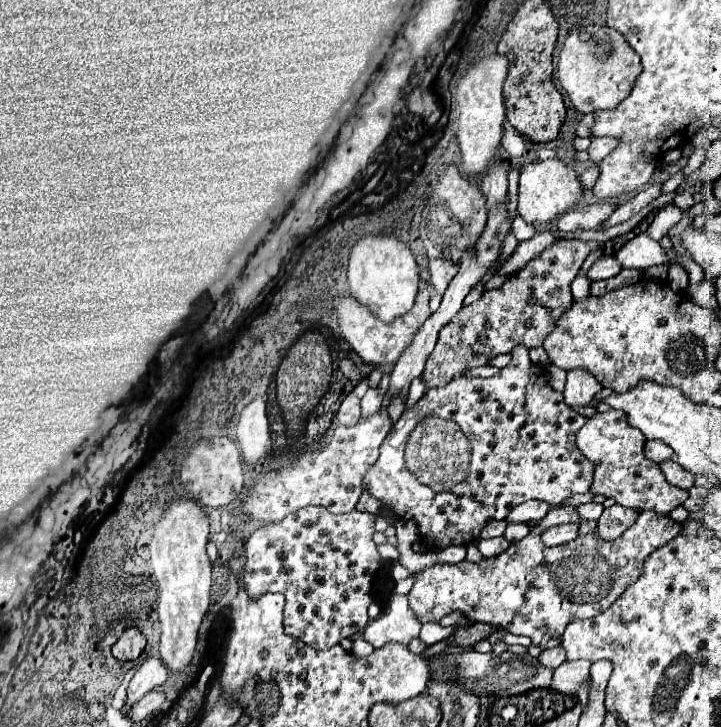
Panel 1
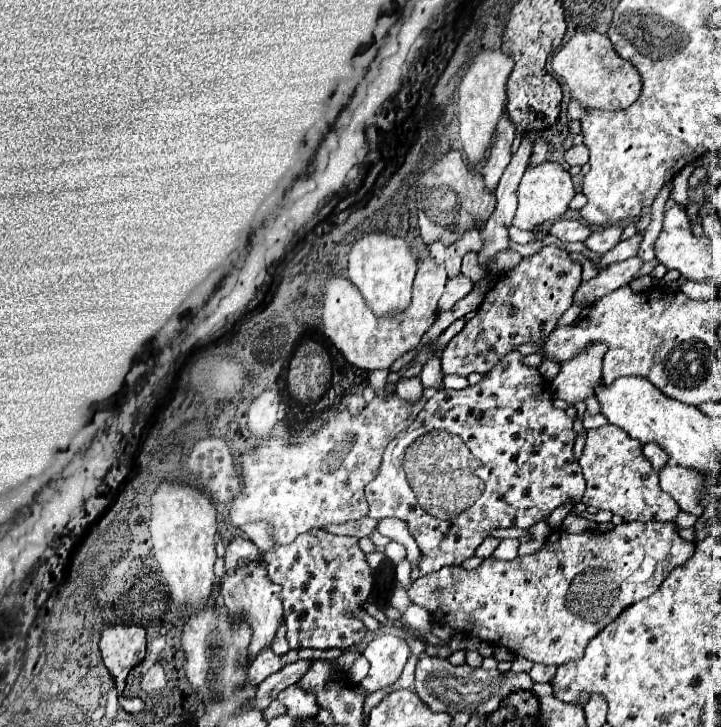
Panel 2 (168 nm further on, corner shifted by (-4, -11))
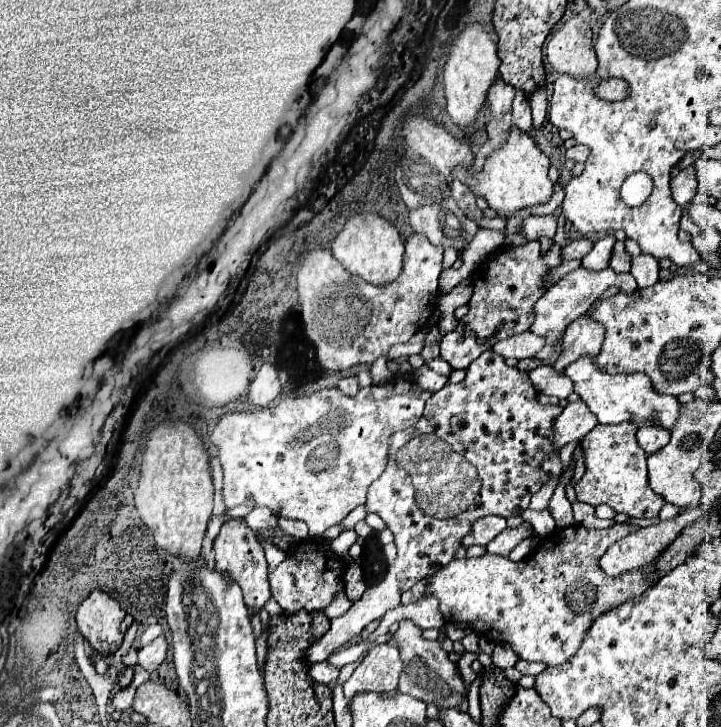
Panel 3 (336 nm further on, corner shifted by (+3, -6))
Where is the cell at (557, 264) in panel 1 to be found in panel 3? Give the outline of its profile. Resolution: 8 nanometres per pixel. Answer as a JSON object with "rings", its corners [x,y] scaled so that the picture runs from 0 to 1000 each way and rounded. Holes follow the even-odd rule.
{"rings":[[[734,331],[725,340],[703,340],[678,351],[678,362],[659,376],[656,409],[650,414],[650,431],[637,439],[637,447],[617,458],[612,466],[612,491],[628,508],[648,508],[678,475],[725,458],[739,444],[739,417],[750,411],[756,400],[756,381],[778,365],[778,340],[767,334],[759,348],[750,348],[748,331]]]}

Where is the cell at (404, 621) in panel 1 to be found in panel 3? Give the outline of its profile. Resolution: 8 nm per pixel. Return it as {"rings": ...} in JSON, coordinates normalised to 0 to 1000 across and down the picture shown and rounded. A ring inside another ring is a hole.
{"rings":[[[531,884],[531,887],[517,887],[506,906],[498,912],[492,926],[479,937],[476,950],[479,950],[479,964],[481,975],[487,975],[490,956],[495,953],[509,953],[509,950],[523,950],[523,953],[537,953],[551,948],[553,928],[556,928],[556,906],[553,906],[553,893]]]}

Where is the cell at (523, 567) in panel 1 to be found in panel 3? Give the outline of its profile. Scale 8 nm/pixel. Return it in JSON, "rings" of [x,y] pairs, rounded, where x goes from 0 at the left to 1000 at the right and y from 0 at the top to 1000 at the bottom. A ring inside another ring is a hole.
{"rings":[[[872,717],[836,730],[792,722],[770,728],[745,750],[739,766],[717,774],[678,761],[659,769],[628,769],[617,783],[562,813],[556,829],[598,816],[609,824],[609,840],[620,857],[637,857],[675,882],[703,884],[717,901],[723,898],[720,906],[778,915],[803,895],[814,865],[828,849],[886,821],[903,805],[897,791],[906,791],[908,772],[859,794],[842,794],[831,780],[836,761],[878,730],[886,730],[886,725]]]}

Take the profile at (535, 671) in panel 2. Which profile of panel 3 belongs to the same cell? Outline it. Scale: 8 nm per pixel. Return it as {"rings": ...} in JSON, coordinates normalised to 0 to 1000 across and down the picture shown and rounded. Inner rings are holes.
{"rings":[[[717,909],[714,915],[725,928],[748,928],[756,923],[756,912],[734,912],[734,909]]]}

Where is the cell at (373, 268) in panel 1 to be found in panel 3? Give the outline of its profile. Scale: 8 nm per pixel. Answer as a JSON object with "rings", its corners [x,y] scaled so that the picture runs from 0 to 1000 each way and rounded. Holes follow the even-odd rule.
{"rings":[[[509,293],[509,296],[490,296],[476,318],[465,326],[459,343],[462,351],[467,354],[467,359],[492,381],[501,381],[506,387],[512,387],[515,392],[531,395],[534,389],[542,389],[545,384],[551,384],[551,378],[556,378],[559,373],[559,329],[553,323],[553,318],[534,304],[526,296]]]}

